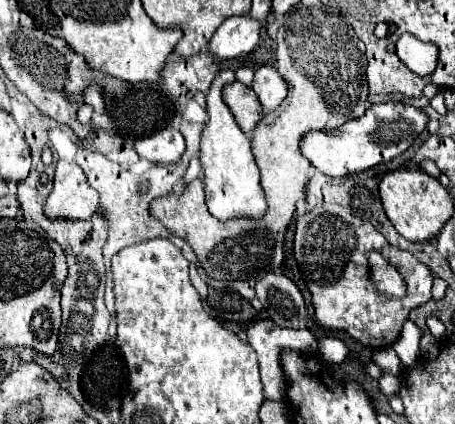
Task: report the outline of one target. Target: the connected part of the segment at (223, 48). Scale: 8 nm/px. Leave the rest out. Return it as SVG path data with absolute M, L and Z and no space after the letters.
M251 17L227 19L211 37L209 53L217 59L243 57L259 43L261 23Z

